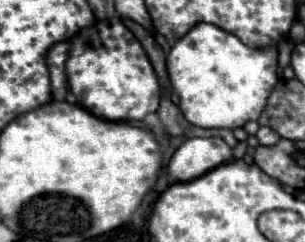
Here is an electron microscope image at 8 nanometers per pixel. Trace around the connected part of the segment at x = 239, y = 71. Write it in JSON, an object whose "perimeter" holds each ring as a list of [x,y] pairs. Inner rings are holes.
{"perimeter":[[[197,23],[187,35],[183,35],[173,45],[173,49],[167,55],[169,79],[181,99],[179,109],[183,111],[187,121],[203,129],[237,129],[237,127],[243,127],[247,121],[257,121],[269,101],[271,91],[279,81],[277,57],[279,57],[277,47],[253,49],[215,25]]]}

